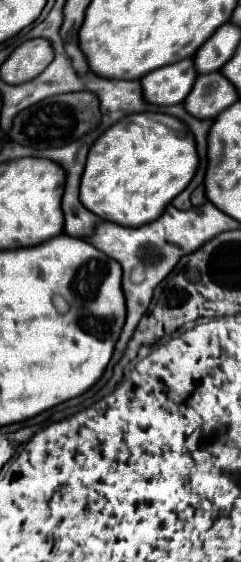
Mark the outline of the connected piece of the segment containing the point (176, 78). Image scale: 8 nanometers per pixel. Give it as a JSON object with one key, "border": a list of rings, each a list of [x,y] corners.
{"border":[[[192,58],[162,66],[142,78],[142,94],[148,104],[174,106],[184,102],[196,80]]]}

